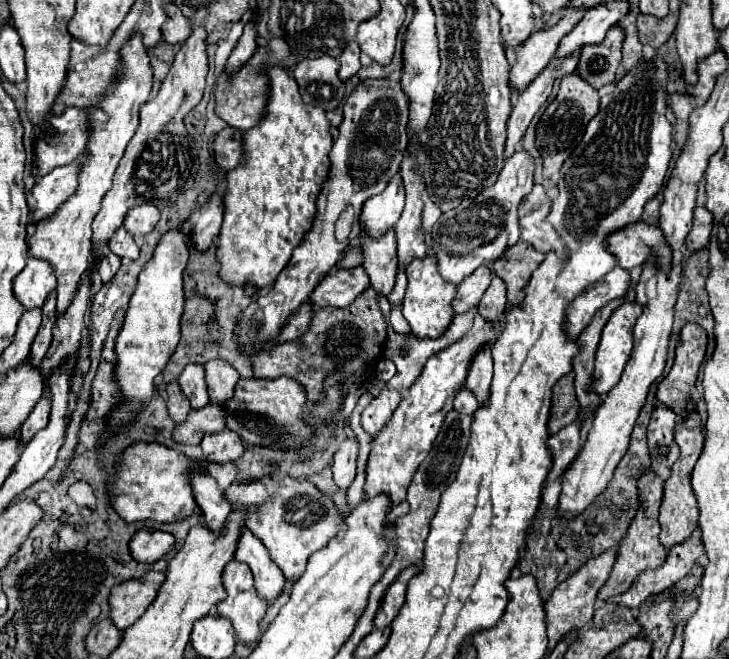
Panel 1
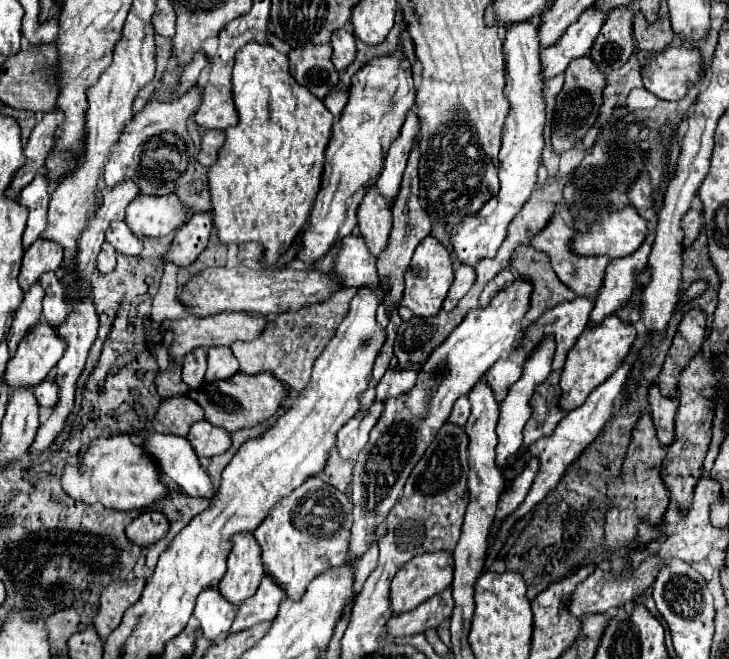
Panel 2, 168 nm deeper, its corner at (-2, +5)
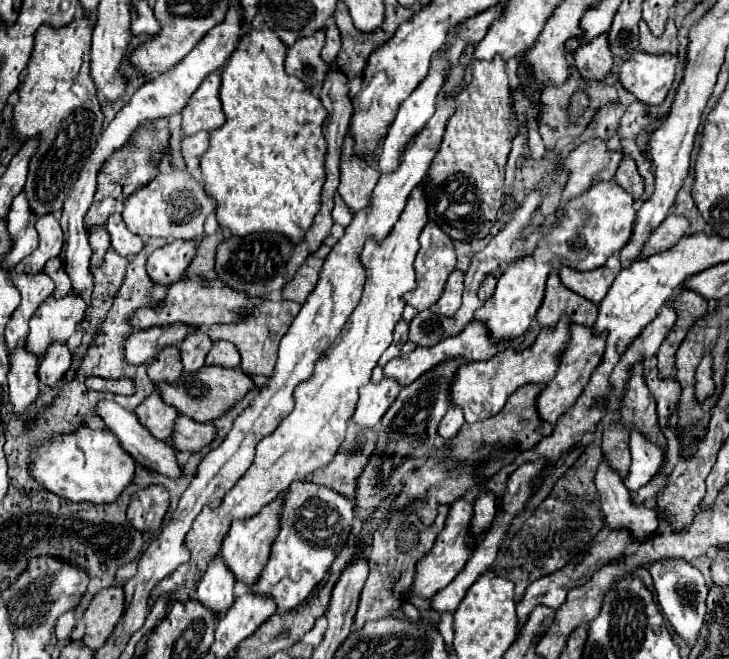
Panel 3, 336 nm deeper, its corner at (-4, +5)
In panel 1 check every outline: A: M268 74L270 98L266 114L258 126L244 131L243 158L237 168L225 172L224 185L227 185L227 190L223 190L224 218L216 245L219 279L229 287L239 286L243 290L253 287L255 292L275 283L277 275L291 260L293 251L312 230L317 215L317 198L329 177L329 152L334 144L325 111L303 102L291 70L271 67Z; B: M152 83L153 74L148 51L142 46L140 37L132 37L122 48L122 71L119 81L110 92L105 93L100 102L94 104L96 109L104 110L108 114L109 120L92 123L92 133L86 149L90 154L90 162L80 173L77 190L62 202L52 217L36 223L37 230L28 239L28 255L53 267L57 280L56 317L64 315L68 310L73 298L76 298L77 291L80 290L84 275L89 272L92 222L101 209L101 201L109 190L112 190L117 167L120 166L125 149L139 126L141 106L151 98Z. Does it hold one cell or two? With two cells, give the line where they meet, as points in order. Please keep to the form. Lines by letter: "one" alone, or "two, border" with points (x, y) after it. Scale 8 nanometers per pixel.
A: one
B: one

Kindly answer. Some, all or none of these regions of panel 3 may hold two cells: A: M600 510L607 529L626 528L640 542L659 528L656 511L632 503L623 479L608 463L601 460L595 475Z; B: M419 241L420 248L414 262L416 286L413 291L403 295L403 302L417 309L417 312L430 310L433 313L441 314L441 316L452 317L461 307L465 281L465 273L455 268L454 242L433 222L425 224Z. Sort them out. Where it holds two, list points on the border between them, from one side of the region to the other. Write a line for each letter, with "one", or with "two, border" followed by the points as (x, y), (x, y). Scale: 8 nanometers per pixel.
A: one
B: two, border (455, 269), (446, 279), (440, 296), (430, 310)

